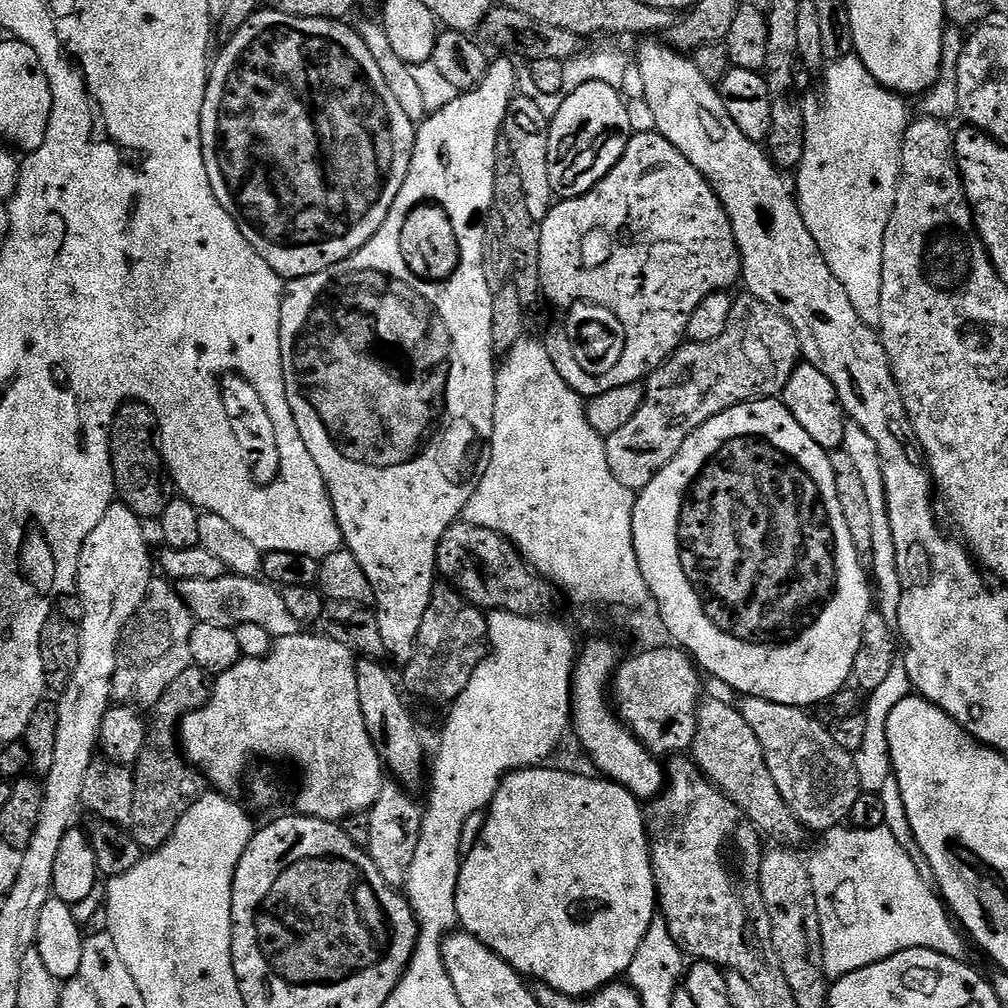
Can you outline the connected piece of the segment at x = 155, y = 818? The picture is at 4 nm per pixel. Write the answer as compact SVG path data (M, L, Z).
M193 666L182 670L182 674L178 674L178 678L170 682L170 686L166 686L166 694L162 694L156 707L151 709L150 719L147 721L148 737L144 749L136 759L132 774L134 790L131 834L141 851L153 852L164 845L174 834L180 816L186 814L186 810L190 810L190 806L194 806L196 799L206 791L203 772L192 767L178 747L176 727L181 717L204 705L209 695L209 673Z

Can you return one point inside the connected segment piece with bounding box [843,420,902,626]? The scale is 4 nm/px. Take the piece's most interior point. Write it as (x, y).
(857, 444)

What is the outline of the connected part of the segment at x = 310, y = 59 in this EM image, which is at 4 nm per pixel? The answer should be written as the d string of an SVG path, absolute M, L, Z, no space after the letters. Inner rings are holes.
M258 10L247 22L227 37L220 57L215 57L208 74L208 89L202 106L202 154L206 162L206 174L210 178L210 186L214 190L214 198L234 218L236 225L242 230L242 238L266 258L266 262L285 281L295 280L297 276L318 274L346 258L350 258L366 241L386 222L386 214L390 214L390 206L394 206L394 198L398 198L398 190L402 190L402 182L406 182L406 174L410 170L410 162L416 145L417 125L398 106L394 94L390 94L390 86L386 86L386 78L382 78L382 70L378 62L370 54L366 42L360 37L355 27L347 28L347 23L339 20L319 20L318 18L298 18L290 14ZM292 100L312 100L316 108L304 108L304 112L320 112L320 132L324 132L324 148L328 148L328 168L332 168L332 180L316 180L316 188L308 184L300 184L296 188L296 180L292 180Z

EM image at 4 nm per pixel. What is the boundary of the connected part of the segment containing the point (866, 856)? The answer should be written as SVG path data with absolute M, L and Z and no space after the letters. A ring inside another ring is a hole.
M885 826L848 827L830 828L823 833L821 840L824 841L817 846L812 860L810 856L807 861L822 926L824 973L829 981L835 982L854 970L862 970L911 948L925 948L943 956L961 957L969 941L954 923L949 909L934 891L933 885L924 881L924 876L920 873L919 866L912 861L911 854L900 845L903 844L901 837L892 834Z

